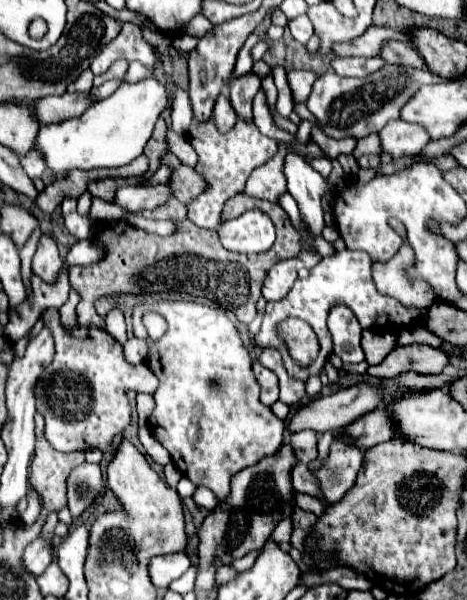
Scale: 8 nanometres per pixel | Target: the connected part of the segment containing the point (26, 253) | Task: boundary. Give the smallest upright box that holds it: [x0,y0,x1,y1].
[21,231,41,296]

